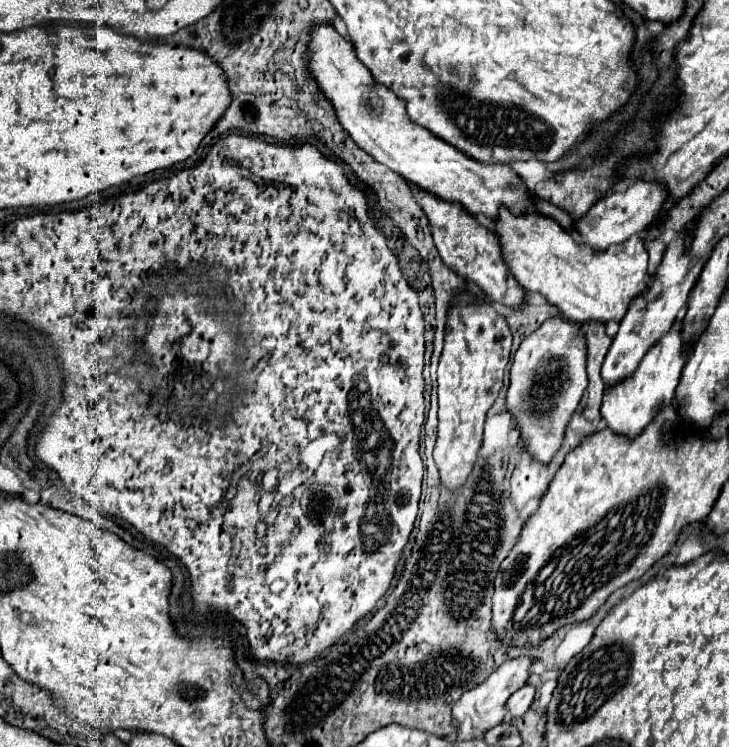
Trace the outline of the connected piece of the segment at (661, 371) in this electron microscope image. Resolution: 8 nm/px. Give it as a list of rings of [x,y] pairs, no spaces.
[[[675,319],[671,329],[645,353],[645,357],[639,363],[639,367],[635,369],[635,373],[631,373],[619,385],[605,389],[601,415],[607,421],[607,427],[611,431],[625,435],[629,439],[637,437],[653,421],[653,417],[659,413],[659,409],[663,409],[663,405],[673,401],[675,387],[679,385],[683,365],[689,357],[689,349],[683,343],[681,329],[683,329],[681,319]]]

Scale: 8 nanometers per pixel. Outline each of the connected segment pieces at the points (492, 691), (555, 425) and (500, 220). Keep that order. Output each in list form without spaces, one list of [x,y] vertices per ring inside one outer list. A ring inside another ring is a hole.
[[[517,657],[517,659],[509,659],[505,661],[495,673],[491,673],[491,677],[487,681],[483,681],[483,685],[477,685],[475,689],[463,693],[463,697],[453,705],[453,719],[455,725],[461,727],[463,723],[469,723],[481,731],[489,731],[495,725],[499,725],[505,715],[507,715],[507,699],[521,689],[527,679],[529,679],[529,667],[535,663],[533,657]]]
[[[559,317],[547,319],[545,325],[525,337],[515,353],[507,409],[519,425],[525,451],[539,461],[551,461],[557,453],[563,439],[563,427],[567,427],[567,419],[571,419],[571,413],[587,387],[585,357],[585,337],[579,333],[579,327]]]
[[[503,209],[495,221],[497,237],[503,245],[503,259],[515,279],[527,291],[541,293],[559,307],[561,315],[571,321],[621,319],[633,297],[645,293],[649,285],[647,251],[639,235],[607,247],[603,253],[587,245],[579,245],[575,237],[561,229],[551,217],[531,213],[531,217],[515,217]]]

